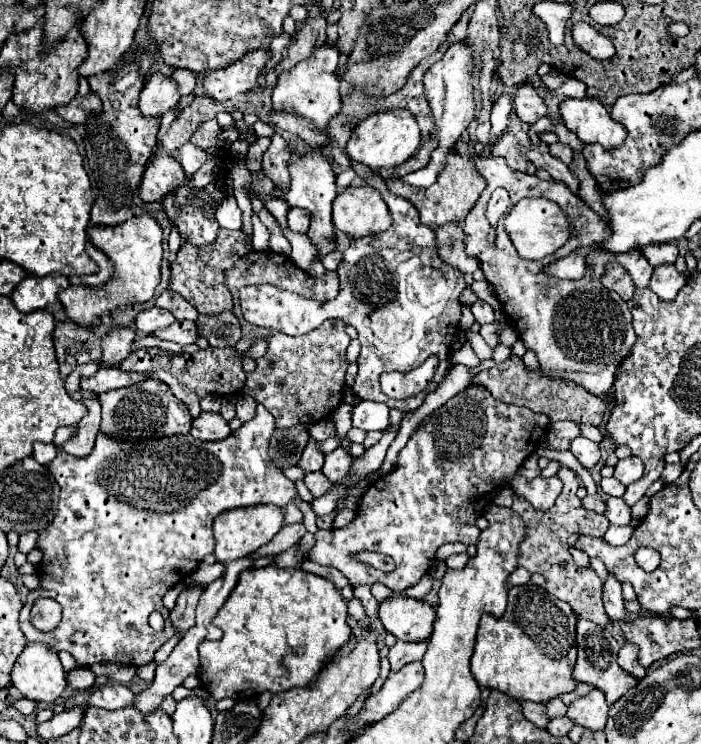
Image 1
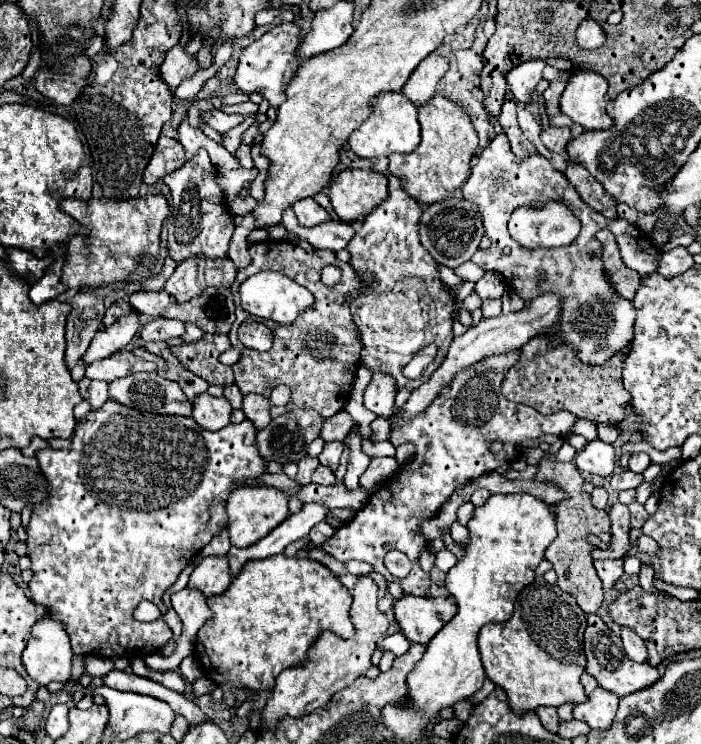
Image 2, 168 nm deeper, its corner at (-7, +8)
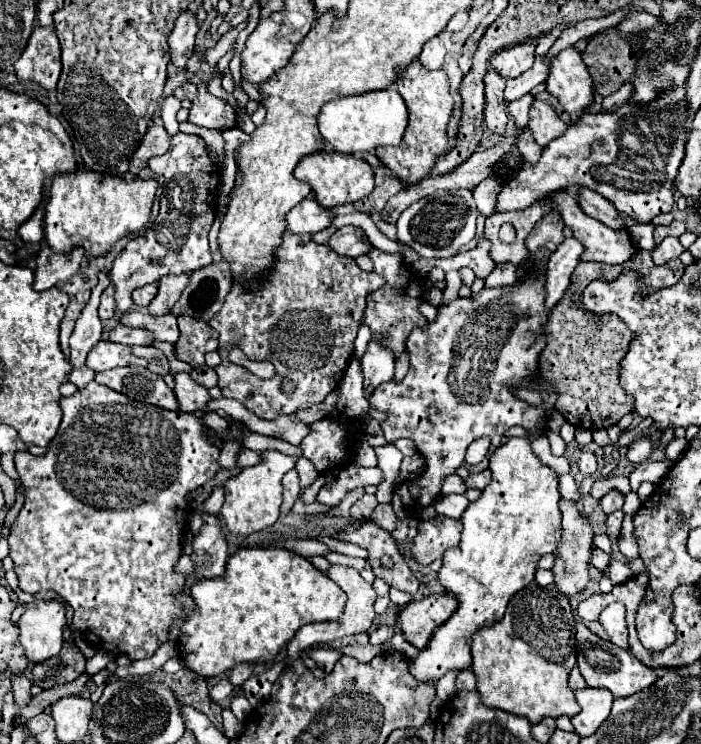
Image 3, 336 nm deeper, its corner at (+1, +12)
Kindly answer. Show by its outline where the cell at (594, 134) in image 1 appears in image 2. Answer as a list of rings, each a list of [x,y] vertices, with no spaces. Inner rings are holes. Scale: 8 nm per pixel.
[[[576,68],[560,96],[560,112],[584,130],[606,130],[614,122],[606,114],[608,82],[596,72]]]

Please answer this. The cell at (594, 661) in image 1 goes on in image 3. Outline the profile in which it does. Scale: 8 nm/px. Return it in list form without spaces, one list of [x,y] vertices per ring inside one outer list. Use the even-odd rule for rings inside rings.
[[[582,622],[576,628],[576,644],[578,644],[578,668],[586,680],[588,686],[592,688],[608,688],[616,698],[632,696],[650,684],[658,680],[654,668],[646,668],[640,660],[630,656],[630,652],[624,652],[622,648],[614,646],[608,640],[602,640],[596,636],[590,628],[586,628]]]

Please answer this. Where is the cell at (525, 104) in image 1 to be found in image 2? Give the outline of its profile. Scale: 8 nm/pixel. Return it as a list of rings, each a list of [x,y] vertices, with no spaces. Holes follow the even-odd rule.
[[[528,60],[518,64],[518,68],[512,68],[506,74],[506,82],[514,94],[514,98],[522,104],[528,104],[534,94],[534,86],[542,80],[542,70],[546,62],[542,60]]]

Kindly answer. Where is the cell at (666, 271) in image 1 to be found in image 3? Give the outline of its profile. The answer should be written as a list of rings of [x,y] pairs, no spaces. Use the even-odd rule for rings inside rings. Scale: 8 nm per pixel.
[[[664,238],[664,240],[656,246],[656,250],[652,252],[652,260],[654,260],[654,264],[666,264],[668,260],[678,258],[682,252],[684,252],[684,248],[682,248],[682,244],[678,242],[678,238]]]

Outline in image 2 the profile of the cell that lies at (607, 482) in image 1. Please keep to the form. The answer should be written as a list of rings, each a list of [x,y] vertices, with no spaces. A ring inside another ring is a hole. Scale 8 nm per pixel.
[[[630,470],[620,472],[620,474],[614,474],[614,476],[610,478],[610,484],[612,484],[612,488],[616,488],[616,490],[636,488],[636,486],[642,484],[642,482],[644,482],[644,476],[642,476],[642,474],[634,474],[634,472],[630,472]]]

